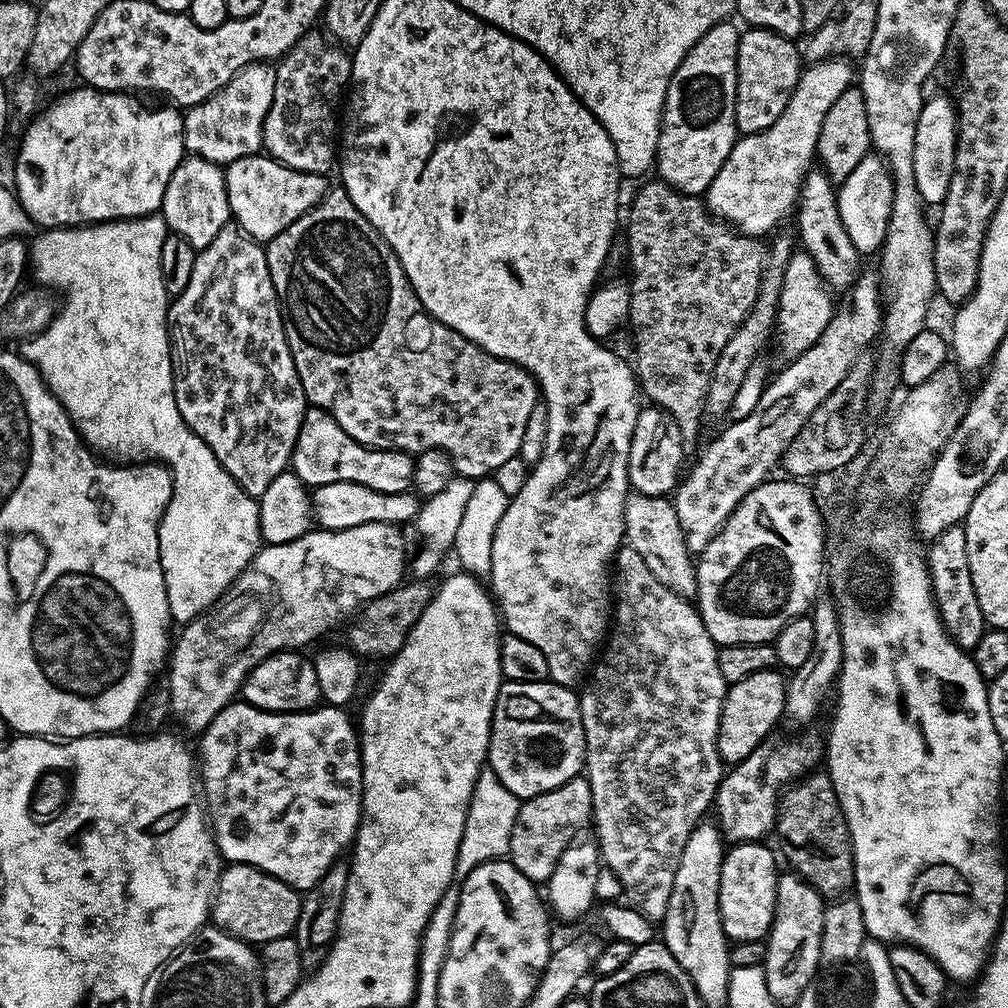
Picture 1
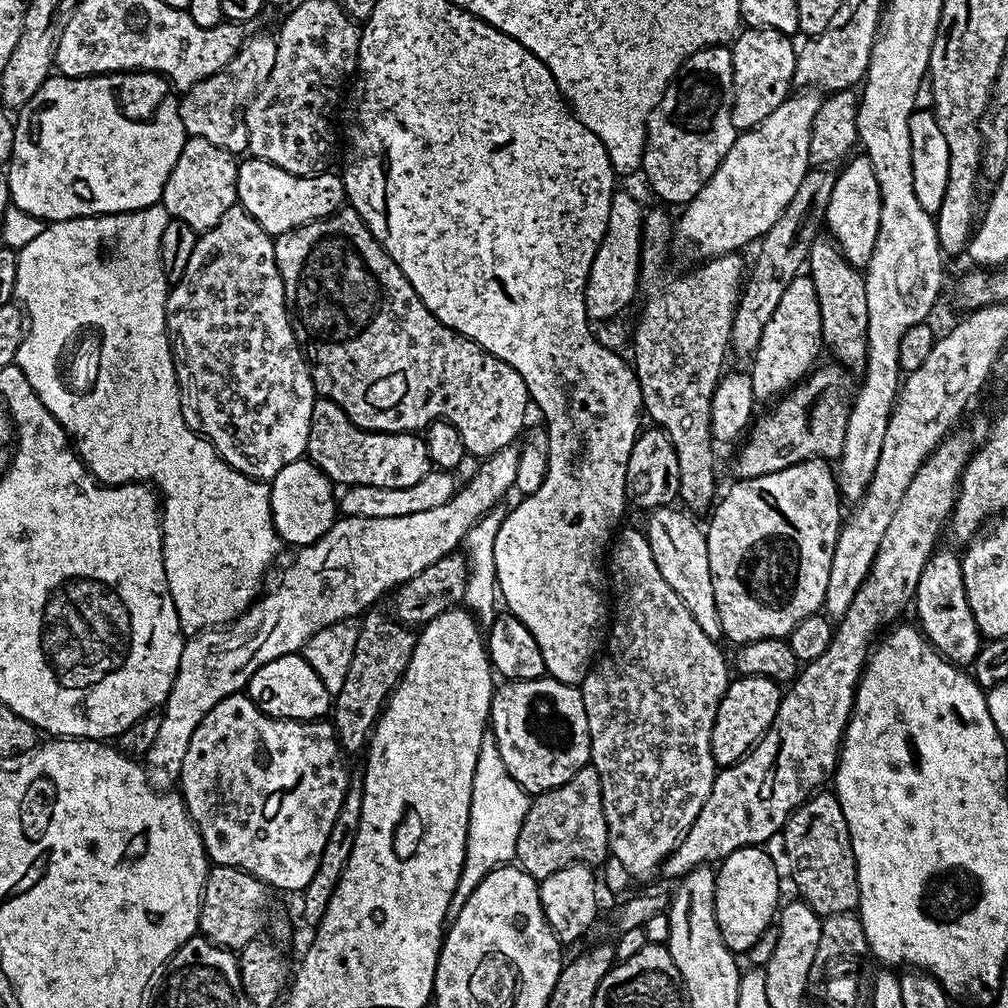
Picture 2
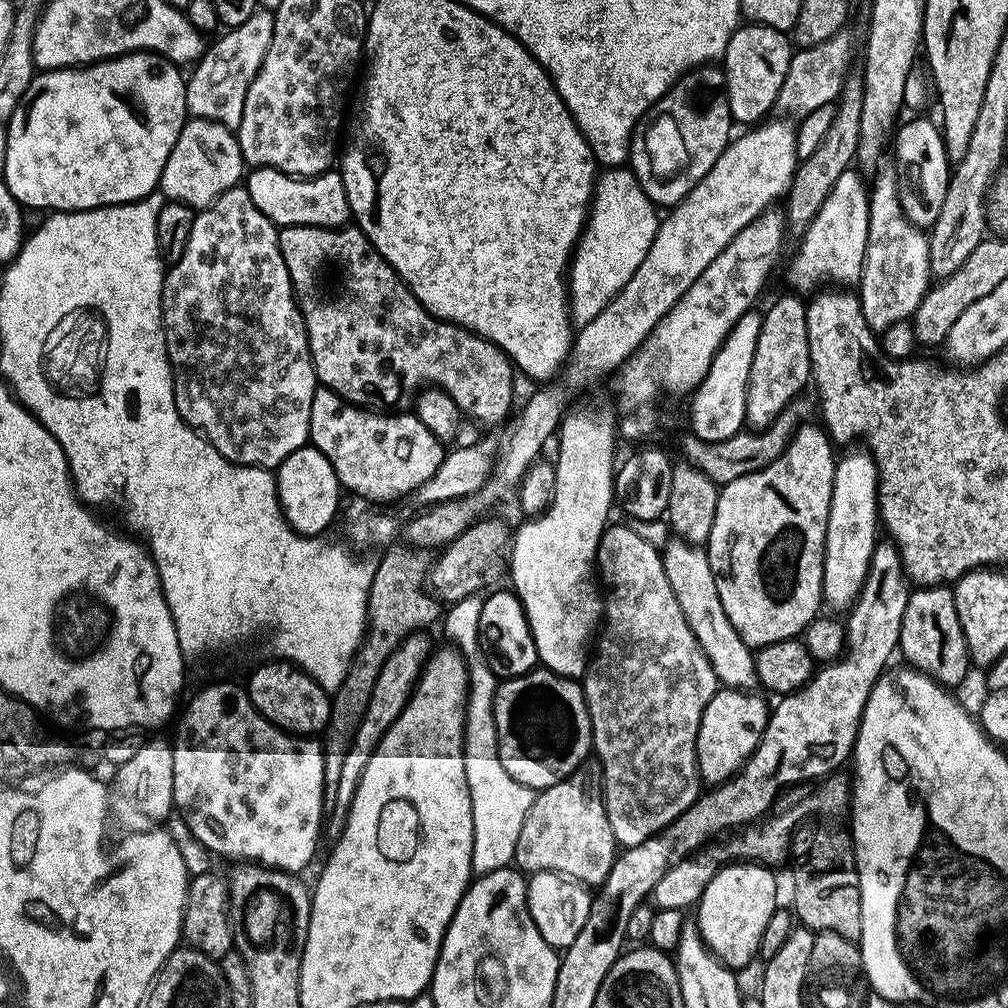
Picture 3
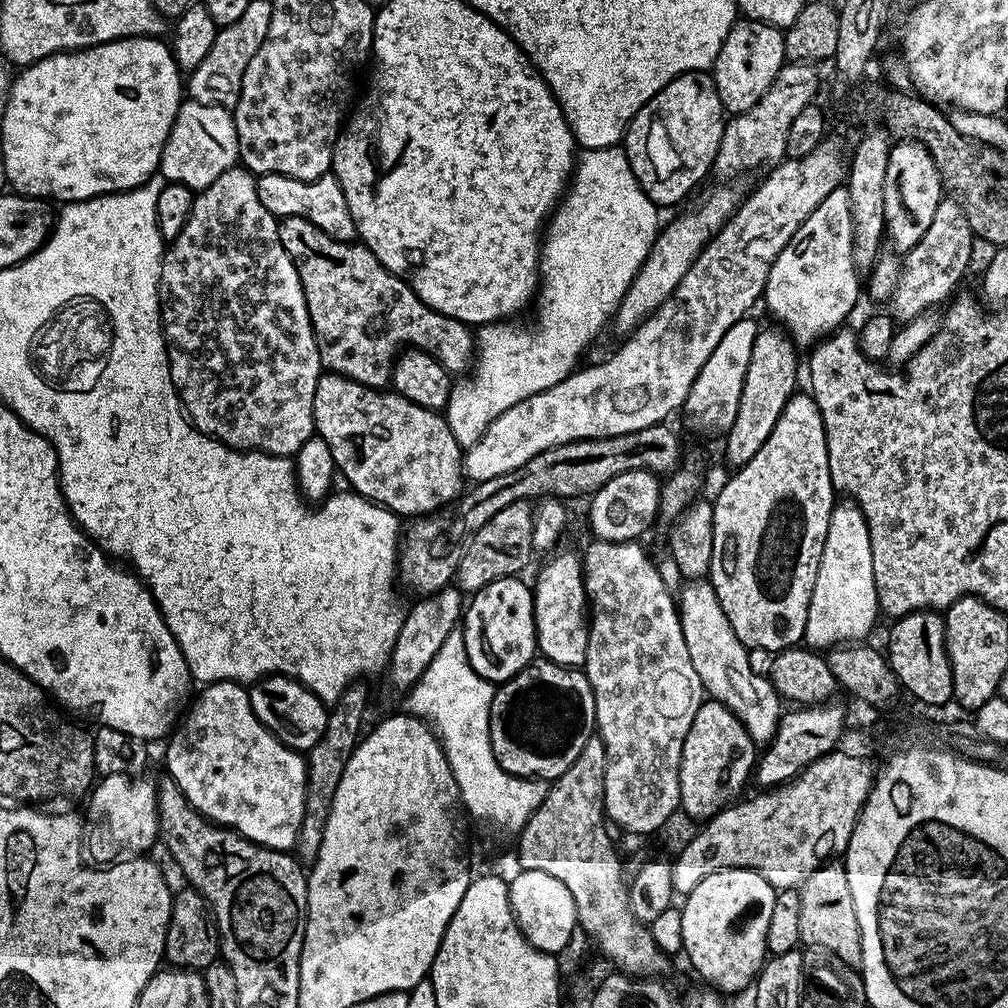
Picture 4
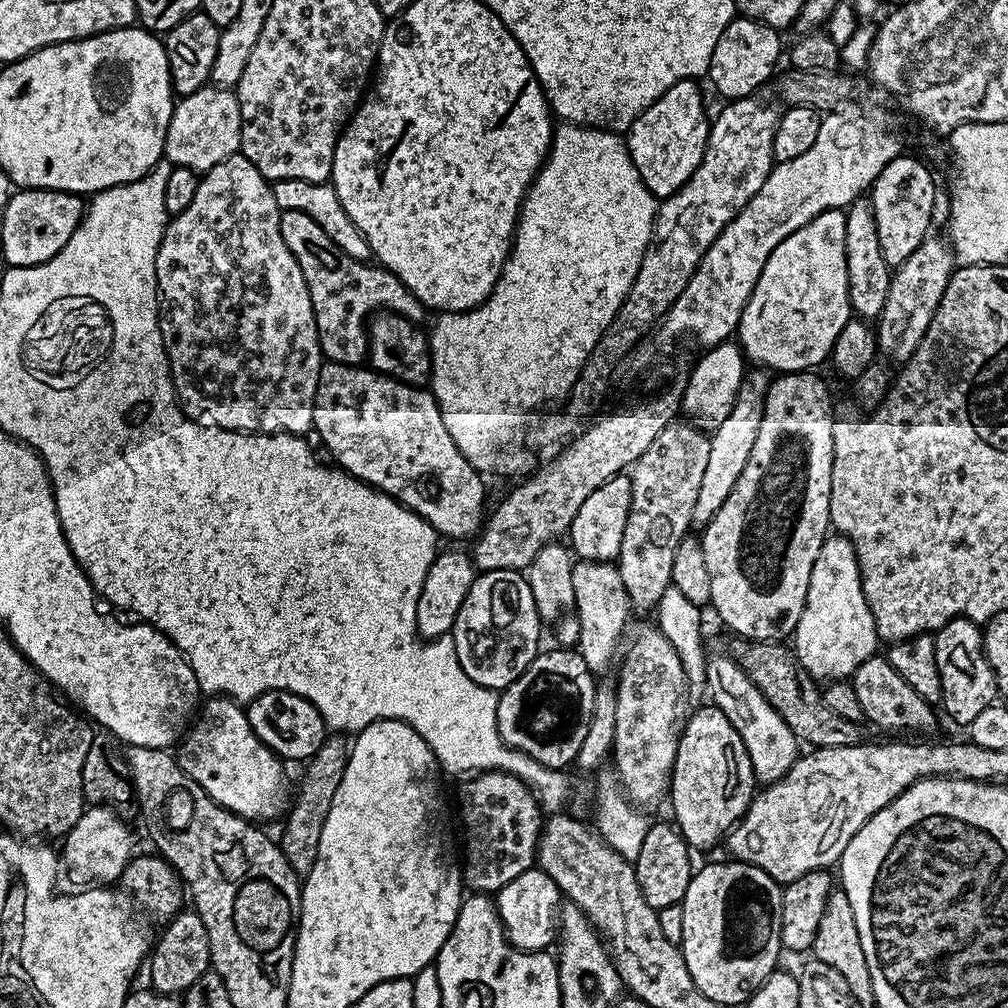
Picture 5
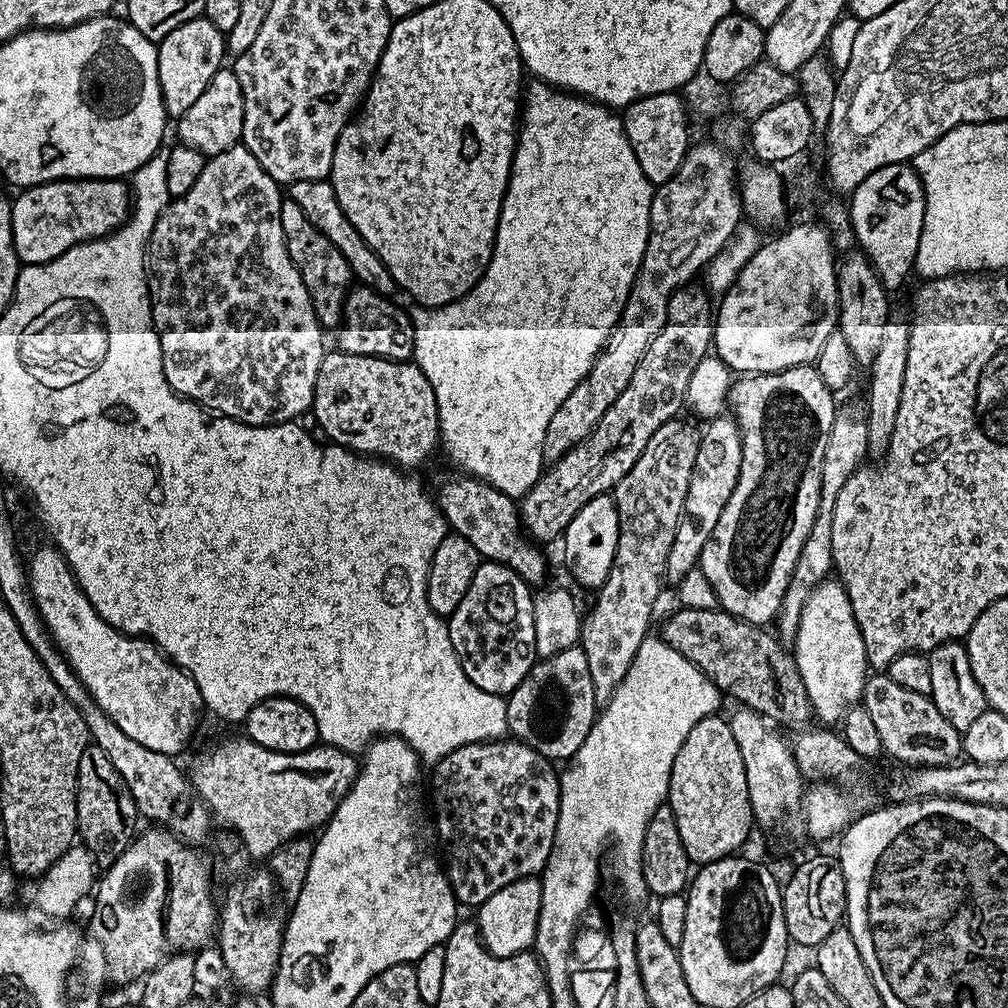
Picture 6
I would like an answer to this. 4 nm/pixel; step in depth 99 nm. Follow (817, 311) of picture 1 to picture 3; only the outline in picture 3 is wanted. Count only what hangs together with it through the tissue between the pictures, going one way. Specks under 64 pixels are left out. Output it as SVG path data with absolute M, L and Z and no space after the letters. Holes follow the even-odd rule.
M799 295L780 296L763 313L758 334L758 346L754 350L754 362L750 362L750 378L746 386L747 427L752 430L765 428L774 418L793 403L792 400L809 383L810 346L806 338L806 304Z

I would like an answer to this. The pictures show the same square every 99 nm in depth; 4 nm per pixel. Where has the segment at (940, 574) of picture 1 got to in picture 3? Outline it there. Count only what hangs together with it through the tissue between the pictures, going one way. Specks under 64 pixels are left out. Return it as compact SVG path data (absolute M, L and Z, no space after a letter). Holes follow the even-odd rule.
M920 586L909 595L906 602L906 614L902 614L902 630L900 631L899 655L904 655L903 663L918 672L926 673L931 680L949 689L956 687L968 676L970 661L966 638L962 634L962 622L958 622L956 609L956 593L948 586Z

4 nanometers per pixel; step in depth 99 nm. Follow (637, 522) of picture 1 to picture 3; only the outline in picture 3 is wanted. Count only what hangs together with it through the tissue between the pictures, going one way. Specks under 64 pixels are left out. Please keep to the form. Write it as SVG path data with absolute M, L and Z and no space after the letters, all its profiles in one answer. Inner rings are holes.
M672 538L668 545L663 545L662 555L666 578L670 578L670 590L674 590L674 598L678 598L678 606L682 606L682 614L686 614L686 622L690 630L694 630L694 638L698 638L698 646L702 646L717 681L725 688L755 689L758 681L753 649L738 634L738 630L734 630L730 618L726 618L726 610L722 610L722 598L718 598L718 586L714 582L714 570L710 570L707 551L703 547L687 544L682 539Z

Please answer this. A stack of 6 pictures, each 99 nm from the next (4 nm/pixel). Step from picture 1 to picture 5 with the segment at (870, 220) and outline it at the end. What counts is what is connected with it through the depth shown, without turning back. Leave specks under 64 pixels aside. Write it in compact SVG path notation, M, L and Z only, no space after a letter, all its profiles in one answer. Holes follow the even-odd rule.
M831 208L774 246L742 310L738 343L753 365L773 368L773 373L812 370L831 357L834 338L852 315L846 282L846 218L841 209Z

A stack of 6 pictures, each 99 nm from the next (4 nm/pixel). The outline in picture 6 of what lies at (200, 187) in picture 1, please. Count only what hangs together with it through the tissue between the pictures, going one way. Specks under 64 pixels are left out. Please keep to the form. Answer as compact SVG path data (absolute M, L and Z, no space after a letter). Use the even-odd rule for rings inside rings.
M221 66L214 74L214 78L210 78L210 86L206 86L206 90L202 90L202 94L194 102L194 106L190 106L190 110L186 110L186 114L182 114L175 121L175 124L176 132L180 135L177 136L179 143L189 144L194 150L204 153L205 157L210 157L217 156L222 150L241 143L243 121L244 95L242 94L242 86L238 86L238 78L231 67Z

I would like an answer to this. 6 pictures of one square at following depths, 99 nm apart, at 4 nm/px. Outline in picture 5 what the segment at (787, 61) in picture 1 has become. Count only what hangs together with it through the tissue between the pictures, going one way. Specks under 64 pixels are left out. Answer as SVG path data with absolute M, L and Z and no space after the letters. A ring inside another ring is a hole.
M733 18L726 30L722 30L722 38L718 38L718 46L714 46L714 54L710 54L710 66L708 67L707 79L728 100L741 100L744 96L751 96L759 93L759 88L767 82L777 71L776 63L782 60L782 48L780 52L781 33L768 24L747 18Z

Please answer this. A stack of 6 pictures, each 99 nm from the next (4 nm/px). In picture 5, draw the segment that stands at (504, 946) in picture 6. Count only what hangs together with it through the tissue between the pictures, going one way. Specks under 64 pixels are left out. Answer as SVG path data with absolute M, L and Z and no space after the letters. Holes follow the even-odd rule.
M538 866L518 874L514 882L495 893L496 913L504 924L504 932L513 948L522 952L539 952L547 949L552 936L558 932L558 909L561 907L562 893L555 884Z

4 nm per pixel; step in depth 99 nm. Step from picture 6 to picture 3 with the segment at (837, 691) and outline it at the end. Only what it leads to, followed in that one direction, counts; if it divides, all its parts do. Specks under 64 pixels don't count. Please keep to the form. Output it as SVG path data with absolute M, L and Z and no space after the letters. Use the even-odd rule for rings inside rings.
M867 451L852 452L849 456L840 456L836 461L830 514L826 522L826 542L824 543L824 599L823 603L832 608L847 610L856 602L856 596L862 590L864 579L868 576L868 567L872 561L872 549L878 543L878 509L876 506L876 462Z

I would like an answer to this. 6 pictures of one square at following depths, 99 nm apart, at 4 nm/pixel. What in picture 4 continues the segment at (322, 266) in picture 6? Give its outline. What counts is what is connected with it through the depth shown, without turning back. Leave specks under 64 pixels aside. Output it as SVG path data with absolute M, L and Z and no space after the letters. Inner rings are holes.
M285 216L279 221L279 225L282 246L286 254L290 254L300 275L310 322L316 335L321 369L337 376L345 376L346 379L364 384L368 388L384 390L389 387L396 357L404 349L416 348L434 357L449 374L469 371L474 360L473 329L462 321L444 316L423 304L416 297L411 283L388 271L382 261L369 248L364 247L363 243L353 243L352 252L347 252L343 243L318 230L318 226L314 226L306 218L297 216Z

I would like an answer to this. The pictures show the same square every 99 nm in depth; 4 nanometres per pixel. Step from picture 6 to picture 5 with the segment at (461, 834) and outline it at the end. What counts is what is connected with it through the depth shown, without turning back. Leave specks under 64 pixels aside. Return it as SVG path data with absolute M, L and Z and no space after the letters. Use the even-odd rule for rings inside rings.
M477 772L460 788L460 824L464 827L464 860L462 884L476 894L495 894L506 887L518 874L530 870L537 863L536 849L540 846L540 832L544 829L539 799L524 780L509 772Z

